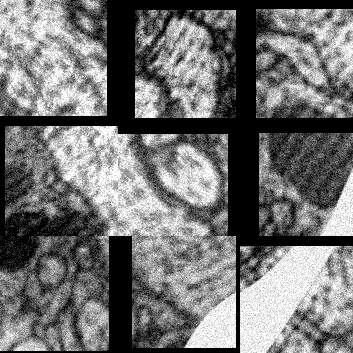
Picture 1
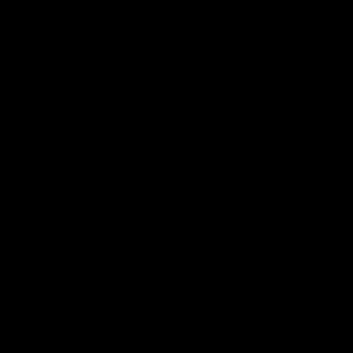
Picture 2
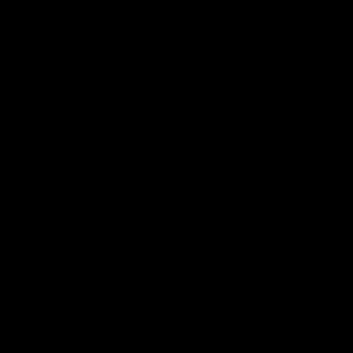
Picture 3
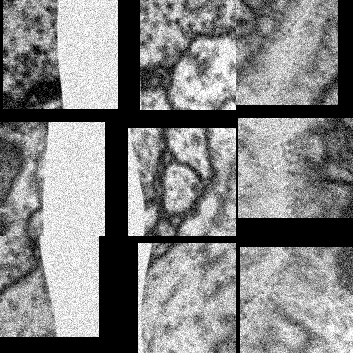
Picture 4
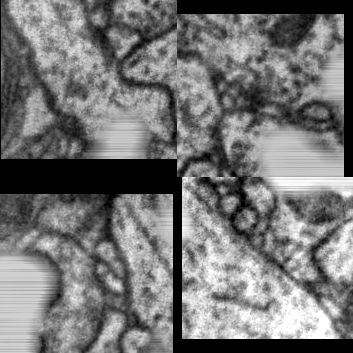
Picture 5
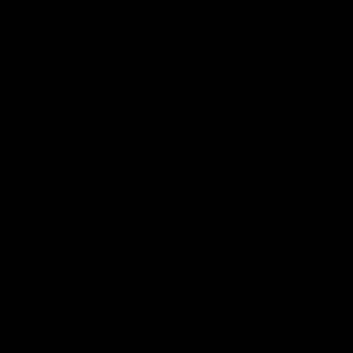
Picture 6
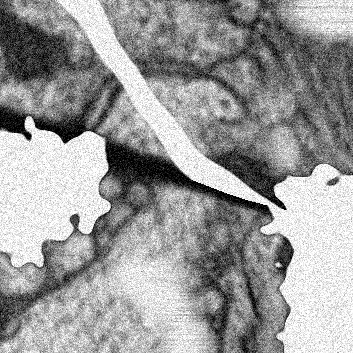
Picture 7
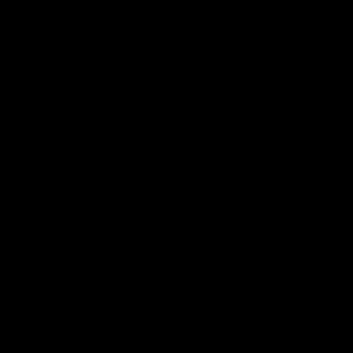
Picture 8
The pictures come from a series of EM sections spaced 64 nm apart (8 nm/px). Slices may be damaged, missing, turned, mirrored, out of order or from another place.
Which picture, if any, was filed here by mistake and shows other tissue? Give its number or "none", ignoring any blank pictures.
none

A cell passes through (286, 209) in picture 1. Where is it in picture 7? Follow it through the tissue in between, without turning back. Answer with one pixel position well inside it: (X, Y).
(108, 189)

